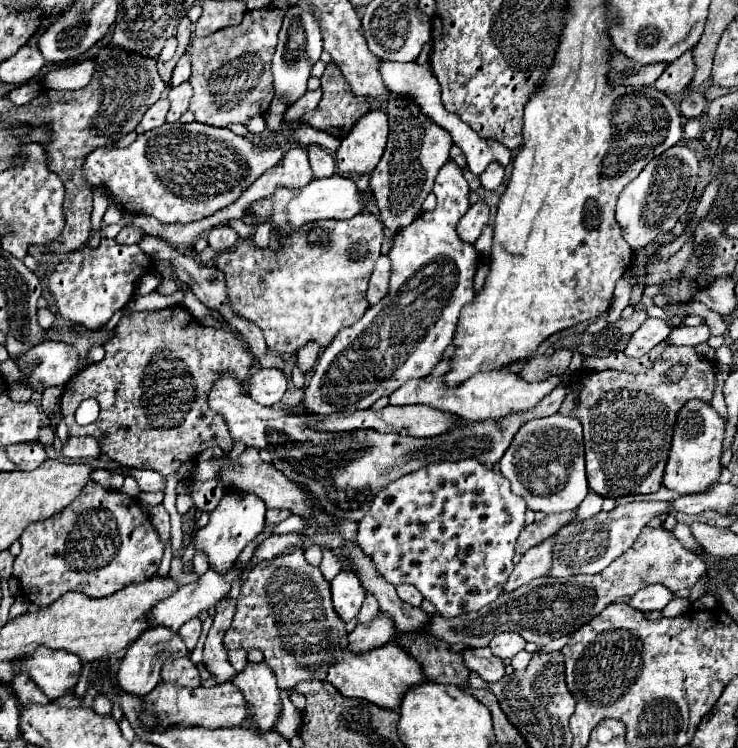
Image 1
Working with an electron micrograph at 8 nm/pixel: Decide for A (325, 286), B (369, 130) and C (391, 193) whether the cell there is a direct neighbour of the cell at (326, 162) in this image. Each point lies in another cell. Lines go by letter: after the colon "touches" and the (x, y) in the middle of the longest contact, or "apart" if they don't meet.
A: apart
B: touches (335, 164)
C: apart

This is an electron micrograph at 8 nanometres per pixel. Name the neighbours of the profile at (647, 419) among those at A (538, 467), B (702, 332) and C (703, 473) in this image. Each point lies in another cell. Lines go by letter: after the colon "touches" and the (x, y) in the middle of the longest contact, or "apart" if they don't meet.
A: touches (583, 444)
B: touches (681, 345)
C: touches (673, 432)

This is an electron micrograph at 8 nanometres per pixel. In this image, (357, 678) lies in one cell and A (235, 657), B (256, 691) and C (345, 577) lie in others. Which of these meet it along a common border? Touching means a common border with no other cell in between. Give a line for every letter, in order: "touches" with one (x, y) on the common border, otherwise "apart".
A: touches (238, 648)
B: touches (273, 673)
C: touches (333, 606)

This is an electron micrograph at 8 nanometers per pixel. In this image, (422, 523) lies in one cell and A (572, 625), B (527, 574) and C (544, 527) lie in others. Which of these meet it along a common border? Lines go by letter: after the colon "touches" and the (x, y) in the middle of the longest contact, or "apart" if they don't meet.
A: touches (469, 611)
B: touches (508, 578)
C: touches (516, 540)

